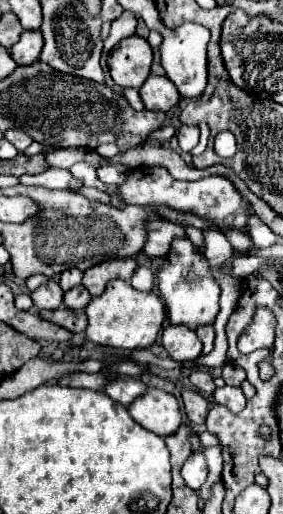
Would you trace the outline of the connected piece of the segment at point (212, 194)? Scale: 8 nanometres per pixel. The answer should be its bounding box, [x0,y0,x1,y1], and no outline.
[117,168,251,228]

